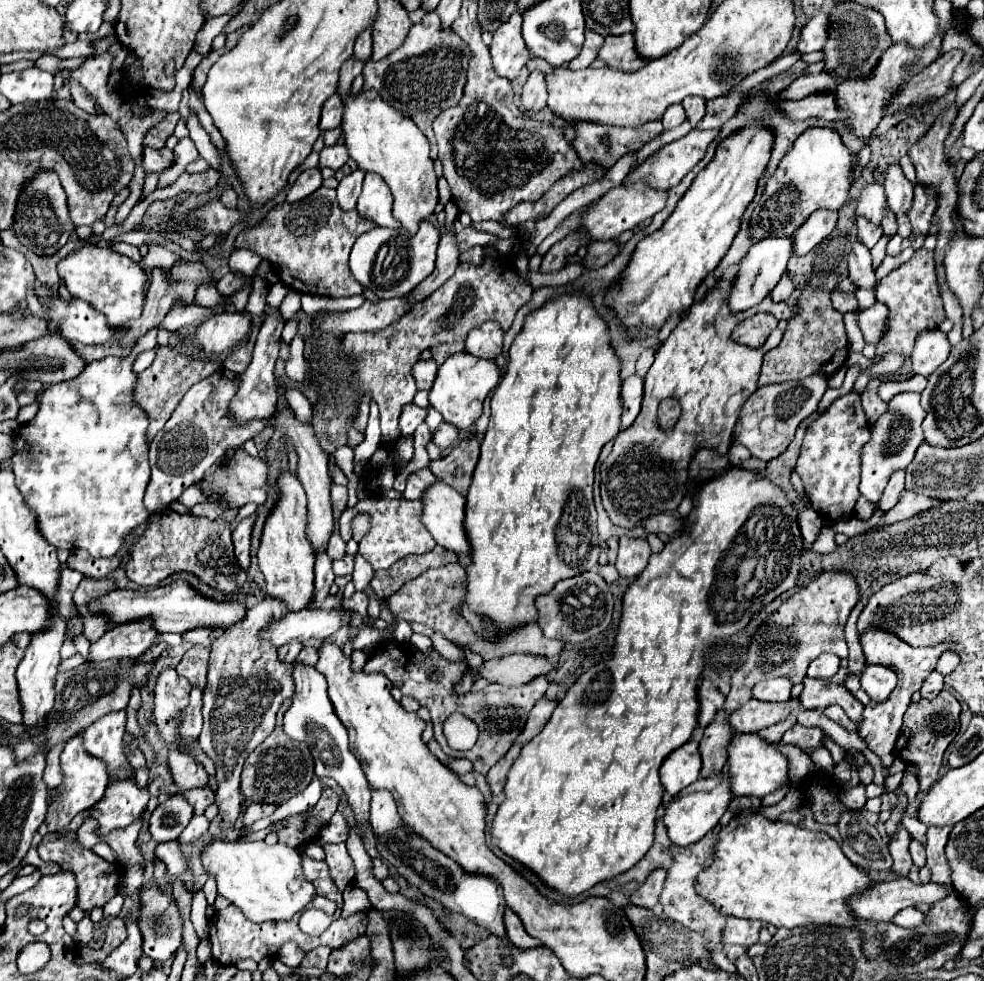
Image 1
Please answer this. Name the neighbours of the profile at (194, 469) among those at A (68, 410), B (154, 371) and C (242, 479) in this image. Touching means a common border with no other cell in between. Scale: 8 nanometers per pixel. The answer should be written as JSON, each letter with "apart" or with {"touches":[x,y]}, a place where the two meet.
{"A":{"touches":[148,482]},"B":{"touches":[181,401]},"C":{"touches":[208,472]}}

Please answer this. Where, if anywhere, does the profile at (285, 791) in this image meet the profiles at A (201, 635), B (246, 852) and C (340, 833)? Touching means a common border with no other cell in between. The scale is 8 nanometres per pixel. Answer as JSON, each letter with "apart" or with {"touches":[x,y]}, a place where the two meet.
{"A":"apart","B":"apart","C":"apart"}

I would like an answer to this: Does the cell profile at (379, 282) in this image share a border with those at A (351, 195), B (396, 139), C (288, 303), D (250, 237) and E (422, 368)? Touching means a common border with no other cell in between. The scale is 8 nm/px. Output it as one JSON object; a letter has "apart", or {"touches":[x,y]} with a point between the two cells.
{"A":"apart","B":{"touches":[417,229]},"C":"apart","D":{"touches":[349,255]},"E":"apart"}

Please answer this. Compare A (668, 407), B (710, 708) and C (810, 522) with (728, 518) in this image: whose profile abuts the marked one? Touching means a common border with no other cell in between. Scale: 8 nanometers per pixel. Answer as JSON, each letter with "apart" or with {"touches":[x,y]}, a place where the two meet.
{"A":"apart","B":{"touches":[697,703]},"C":{"touches":[799,529]}}

